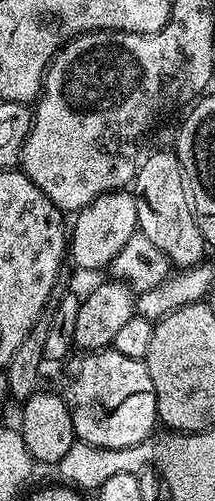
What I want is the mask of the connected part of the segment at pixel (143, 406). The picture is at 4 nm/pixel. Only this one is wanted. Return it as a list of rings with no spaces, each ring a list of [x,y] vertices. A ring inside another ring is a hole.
[[[111,347],[84,351],[76,356],[67,362],[68,390],[63,390],[62,396],[68,403],[77,438],[103,449],[125,449],[149,440],[157,428],[158,418],[156,392],[154,383],[150,383],[148,366],[138,359],[118,355]]]

